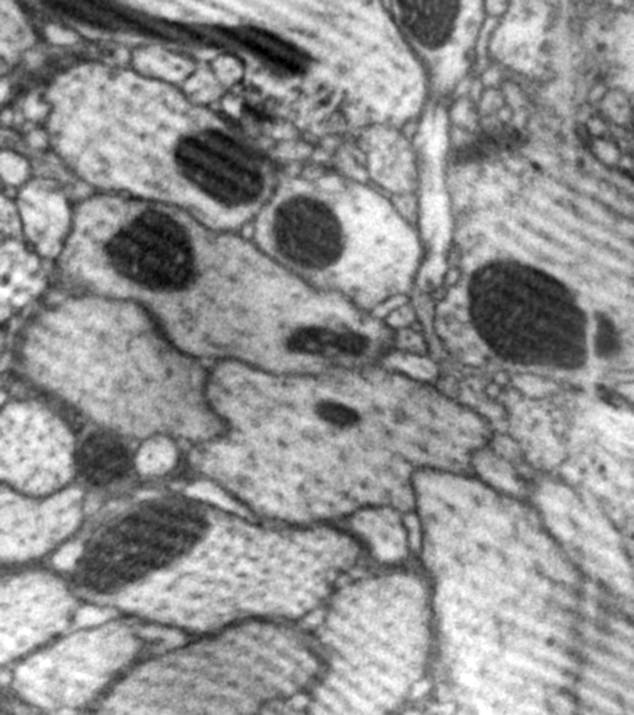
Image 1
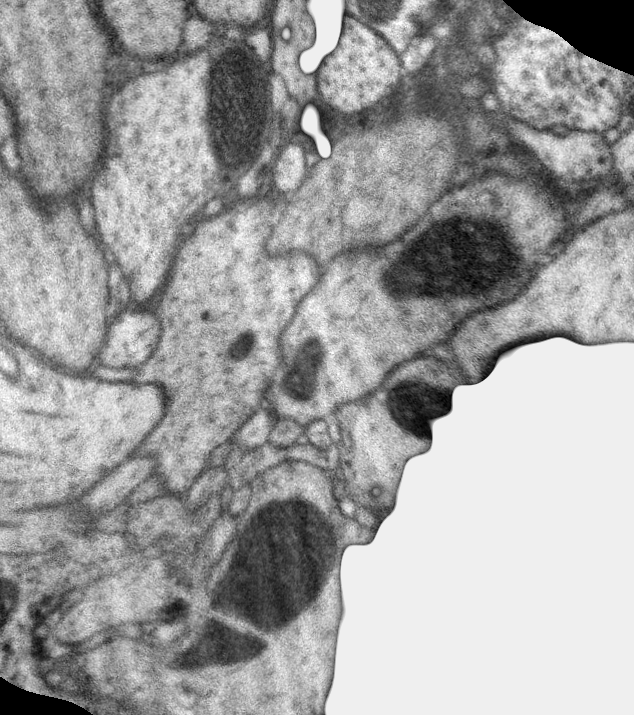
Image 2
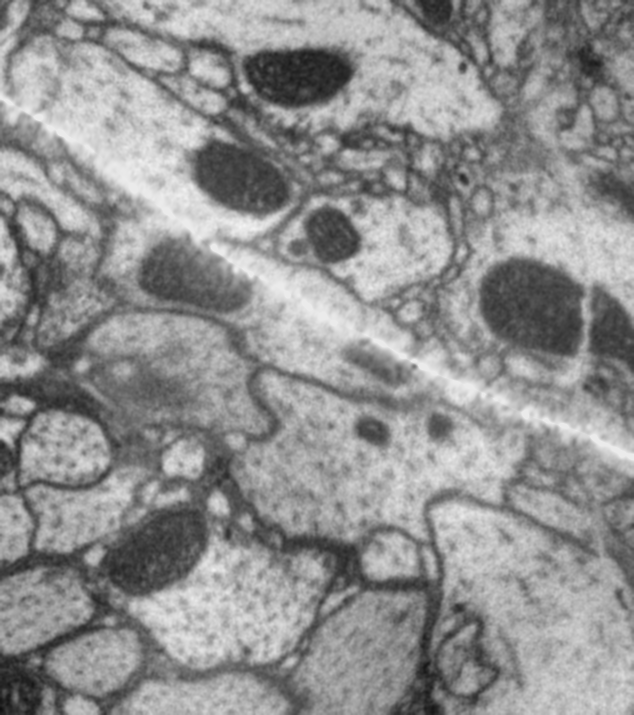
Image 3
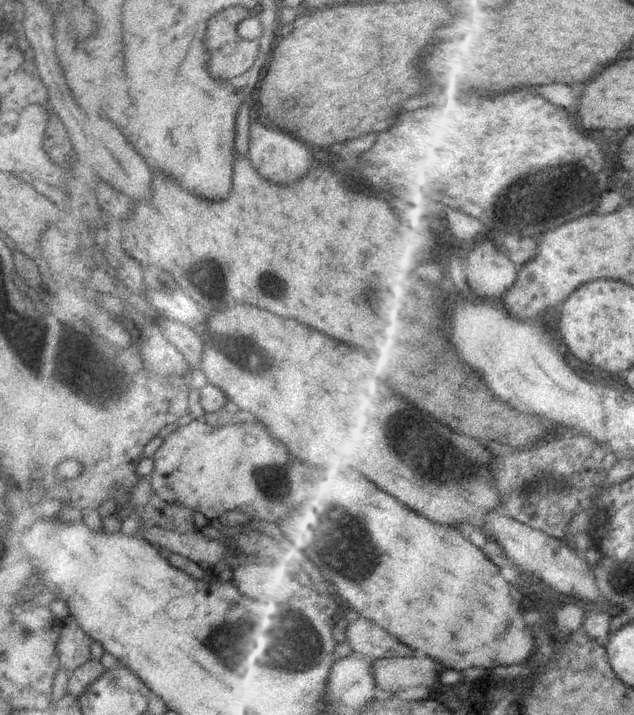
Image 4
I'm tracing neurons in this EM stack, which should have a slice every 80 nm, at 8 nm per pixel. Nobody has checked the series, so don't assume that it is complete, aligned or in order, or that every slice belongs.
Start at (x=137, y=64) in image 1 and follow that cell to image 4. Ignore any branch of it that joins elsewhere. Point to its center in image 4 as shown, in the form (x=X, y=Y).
(x=394, y=673)

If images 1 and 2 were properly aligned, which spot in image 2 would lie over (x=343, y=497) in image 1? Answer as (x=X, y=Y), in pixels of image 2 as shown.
(x=182, y=313)

